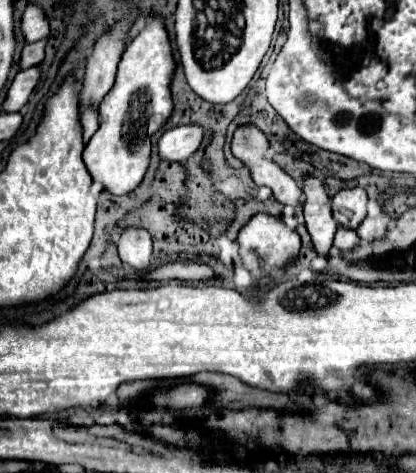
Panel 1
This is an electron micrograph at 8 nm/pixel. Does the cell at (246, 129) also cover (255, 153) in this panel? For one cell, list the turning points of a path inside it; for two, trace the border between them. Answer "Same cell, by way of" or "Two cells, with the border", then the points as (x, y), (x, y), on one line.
Same cell, by way of (255, 141)

